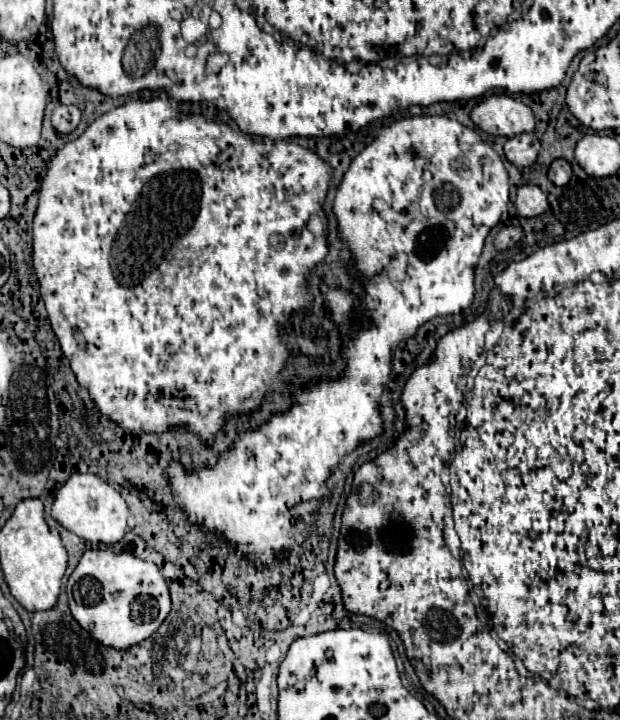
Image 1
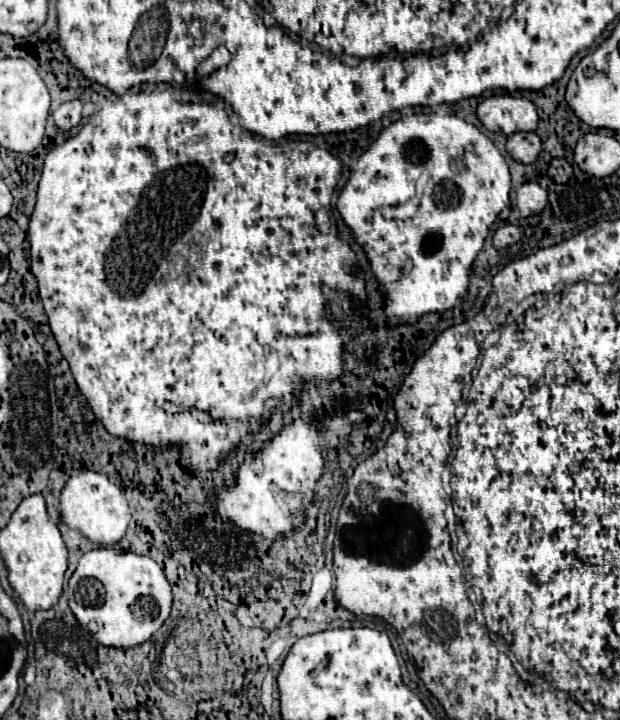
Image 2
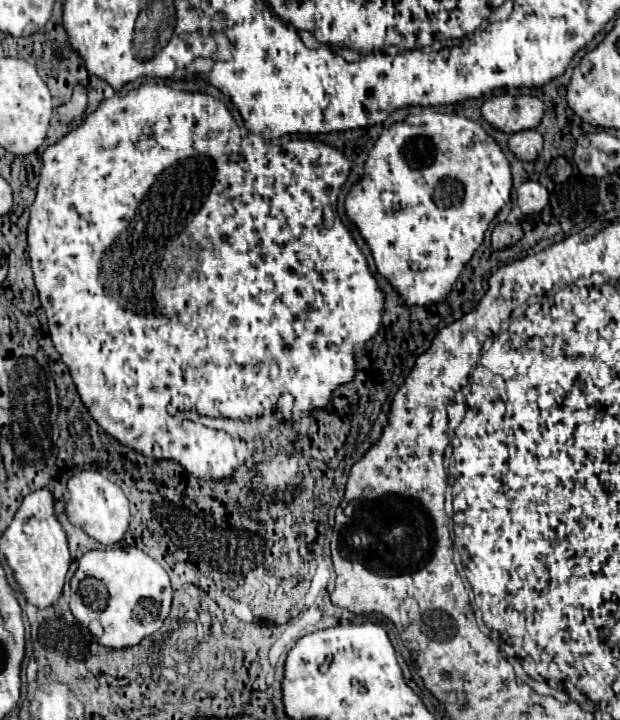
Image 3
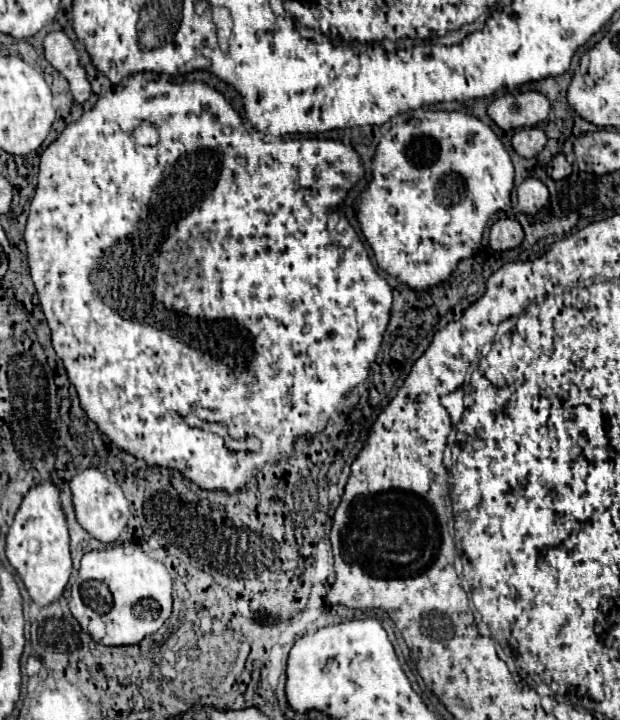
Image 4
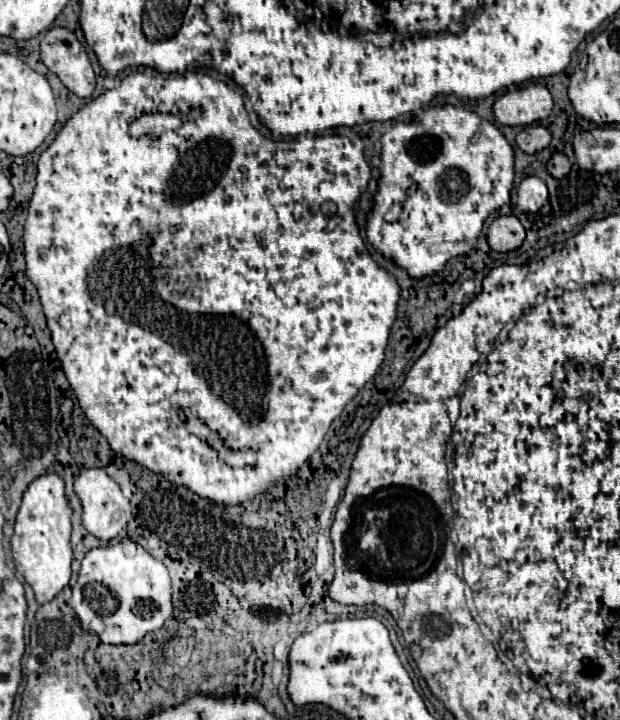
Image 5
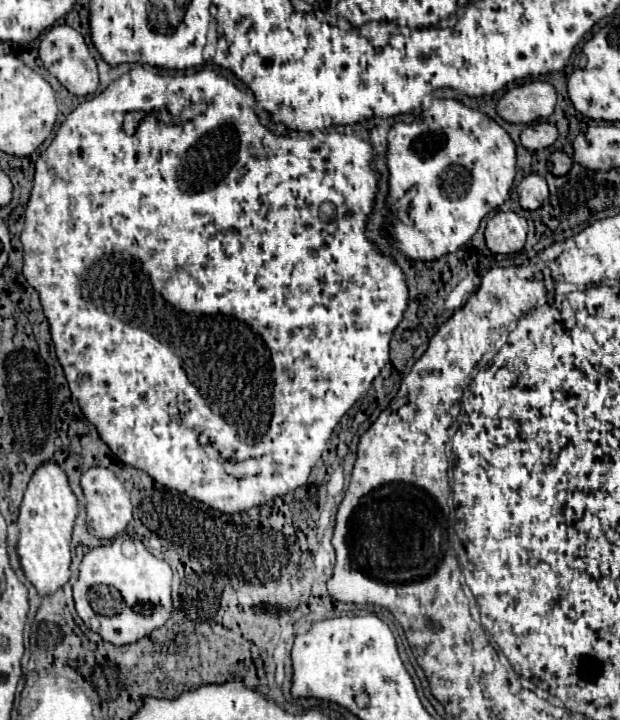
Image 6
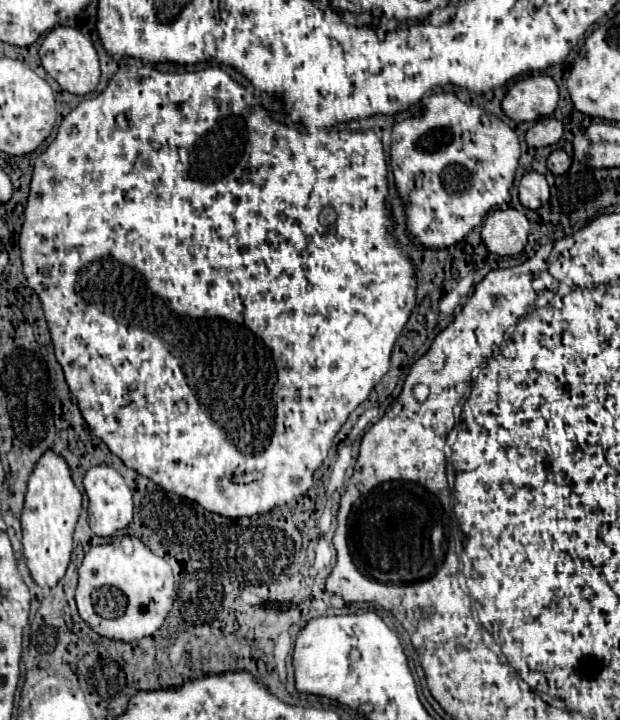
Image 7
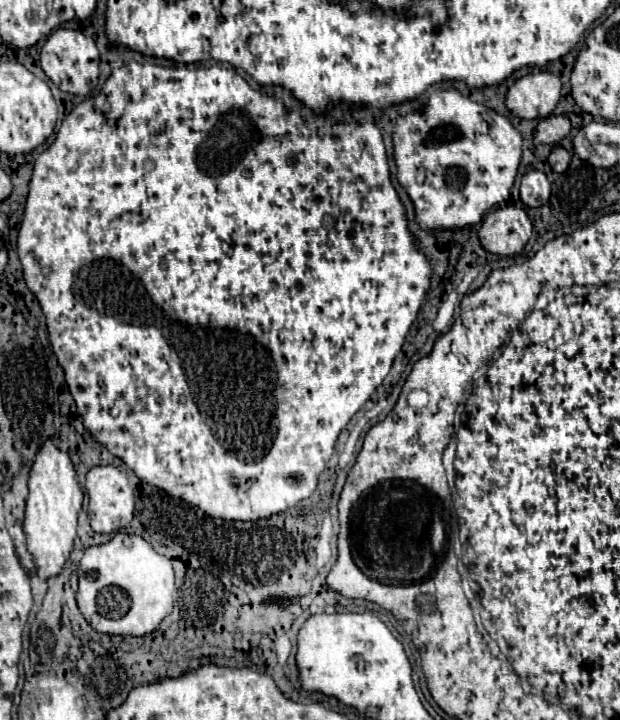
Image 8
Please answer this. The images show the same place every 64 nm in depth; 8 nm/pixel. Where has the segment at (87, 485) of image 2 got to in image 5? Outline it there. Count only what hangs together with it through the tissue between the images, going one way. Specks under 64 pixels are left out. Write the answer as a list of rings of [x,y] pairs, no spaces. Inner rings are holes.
[[[100,468],[82,470],[80,476],[74,480],[74,492],[82,504],[82,524],[98,540],[110,542],[112,538],[116,538],[126,528],[128,520],[132,518],[128,498],[122,494],[120,486]]]

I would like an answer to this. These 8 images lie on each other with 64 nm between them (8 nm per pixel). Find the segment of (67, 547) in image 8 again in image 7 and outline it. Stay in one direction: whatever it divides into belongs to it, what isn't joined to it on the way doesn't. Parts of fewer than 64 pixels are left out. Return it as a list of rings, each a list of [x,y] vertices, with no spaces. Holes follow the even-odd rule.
[[[46,452],[28,480],[28,492],[20,516],[22,546],[24,546],[22,554],[26,558],[30,576],[38,586],[52,588],[64,578],[66,568],[70,564],[72,534],[80,510],[82,510],[82,494],[72,482],[68,464],[64,462],[62,456]]]

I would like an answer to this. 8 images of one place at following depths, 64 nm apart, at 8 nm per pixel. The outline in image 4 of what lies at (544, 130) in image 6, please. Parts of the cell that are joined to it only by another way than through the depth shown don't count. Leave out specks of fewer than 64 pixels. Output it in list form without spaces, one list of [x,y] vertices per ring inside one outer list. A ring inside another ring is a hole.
[[[520,128],[512,136],[512,148],[522,158],[534,158],[546,144],[546,134],[540,128]]]

